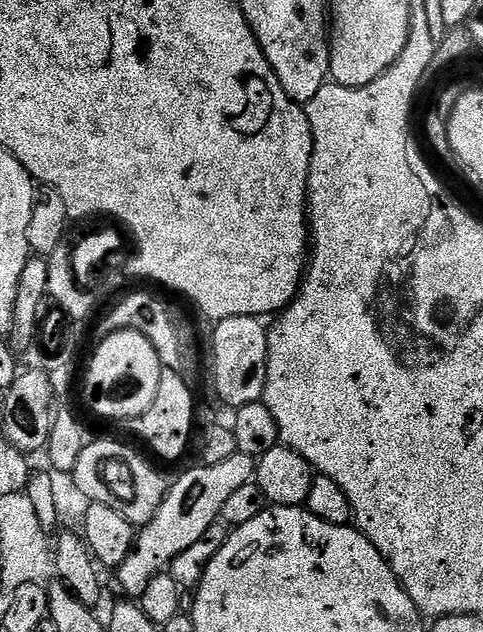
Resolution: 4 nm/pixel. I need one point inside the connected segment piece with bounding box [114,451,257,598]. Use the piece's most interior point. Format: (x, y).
(189, 508)

